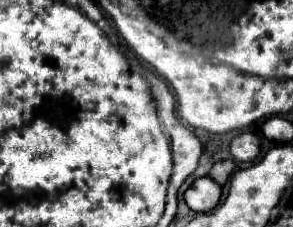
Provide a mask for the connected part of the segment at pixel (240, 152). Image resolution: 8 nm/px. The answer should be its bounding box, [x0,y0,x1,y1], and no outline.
[230,132,260,162]

